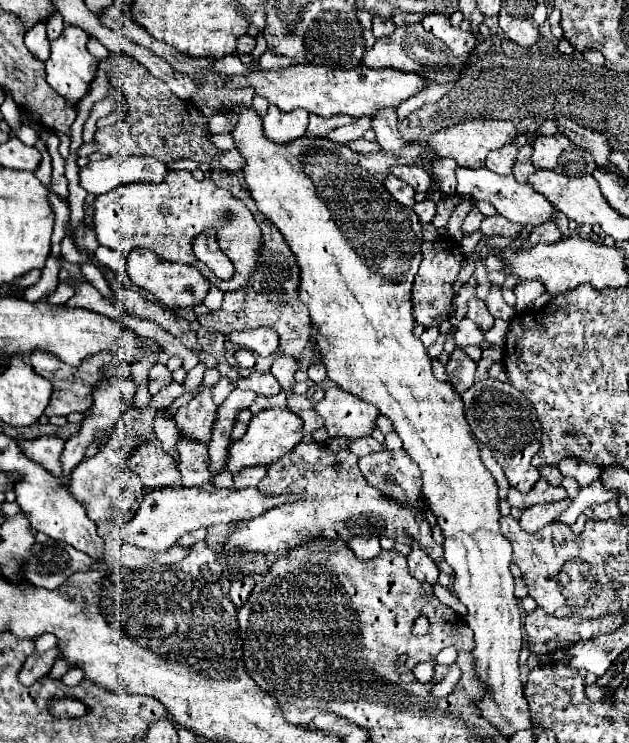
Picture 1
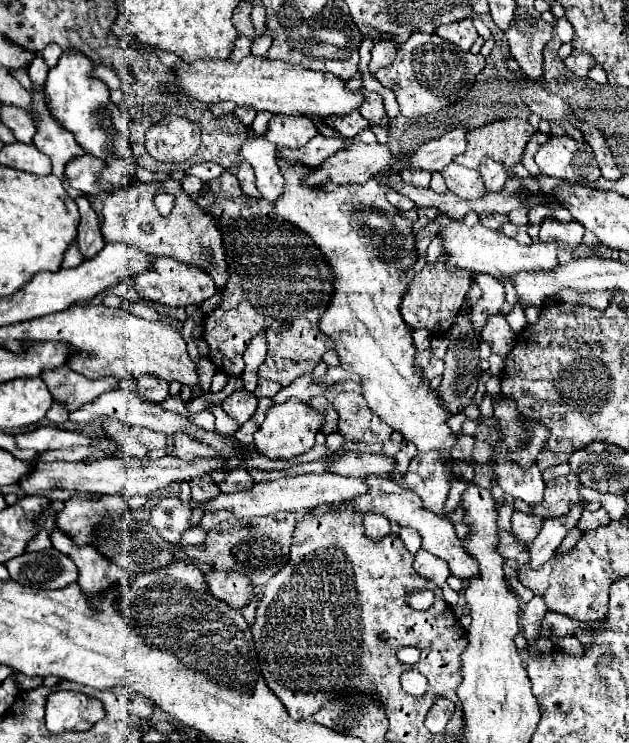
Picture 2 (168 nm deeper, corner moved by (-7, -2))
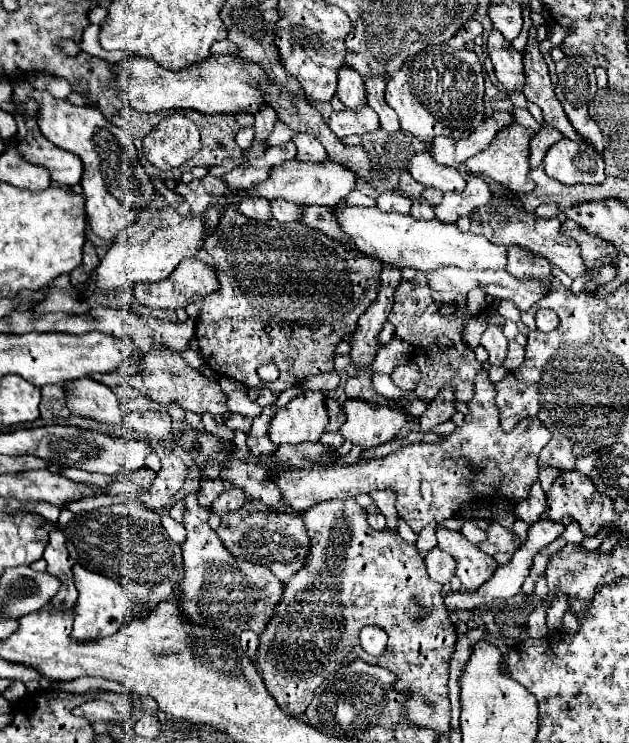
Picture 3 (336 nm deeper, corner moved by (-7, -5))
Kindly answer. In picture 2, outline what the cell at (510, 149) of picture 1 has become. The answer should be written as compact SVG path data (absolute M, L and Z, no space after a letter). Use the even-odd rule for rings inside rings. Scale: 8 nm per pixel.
M484 158L478 166L478 174L490 192L500 192L504 182L508 180L508 174L504 174L504 166L500 162L492 162L492 158Z

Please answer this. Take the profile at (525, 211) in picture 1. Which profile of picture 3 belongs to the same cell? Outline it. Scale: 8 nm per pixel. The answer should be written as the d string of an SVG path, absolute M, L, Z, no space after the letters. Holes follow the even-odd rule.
M428 151L418 153L416 157L412 157L408 171L412 177L416 177L416 181L424 183L426 187L436 187L440 191L452 191L452 193L462 193L466 179L462 177L462 173L458 169L452 167L442 167L438 165Z

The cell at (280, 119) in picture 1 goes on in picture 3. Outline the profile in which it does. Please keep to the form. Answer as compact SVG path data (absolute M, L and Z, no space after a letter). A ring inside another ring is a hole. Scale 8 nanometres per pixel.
M296 133L292 137L292 143L298 149L300 161L322 161L322 159L326 159L326 149L310 133Z

